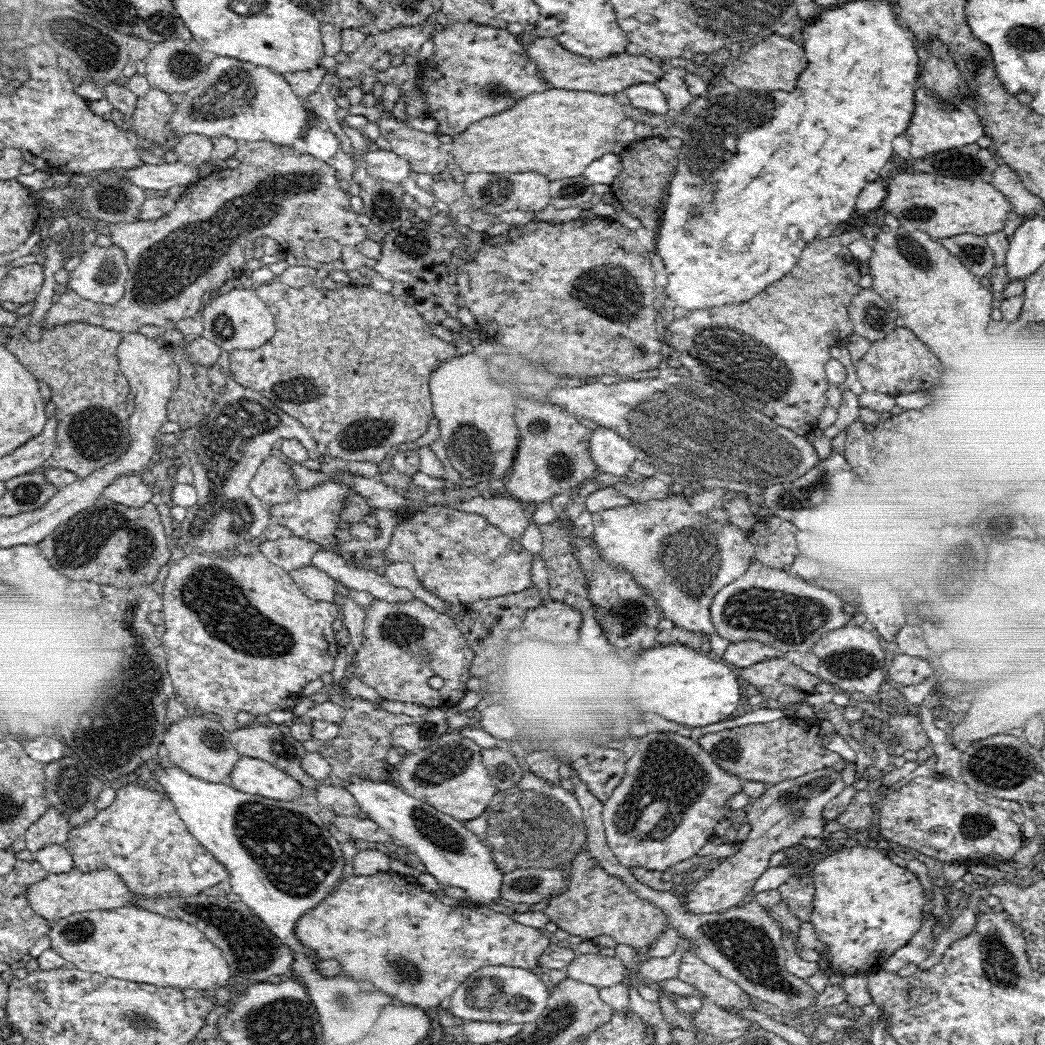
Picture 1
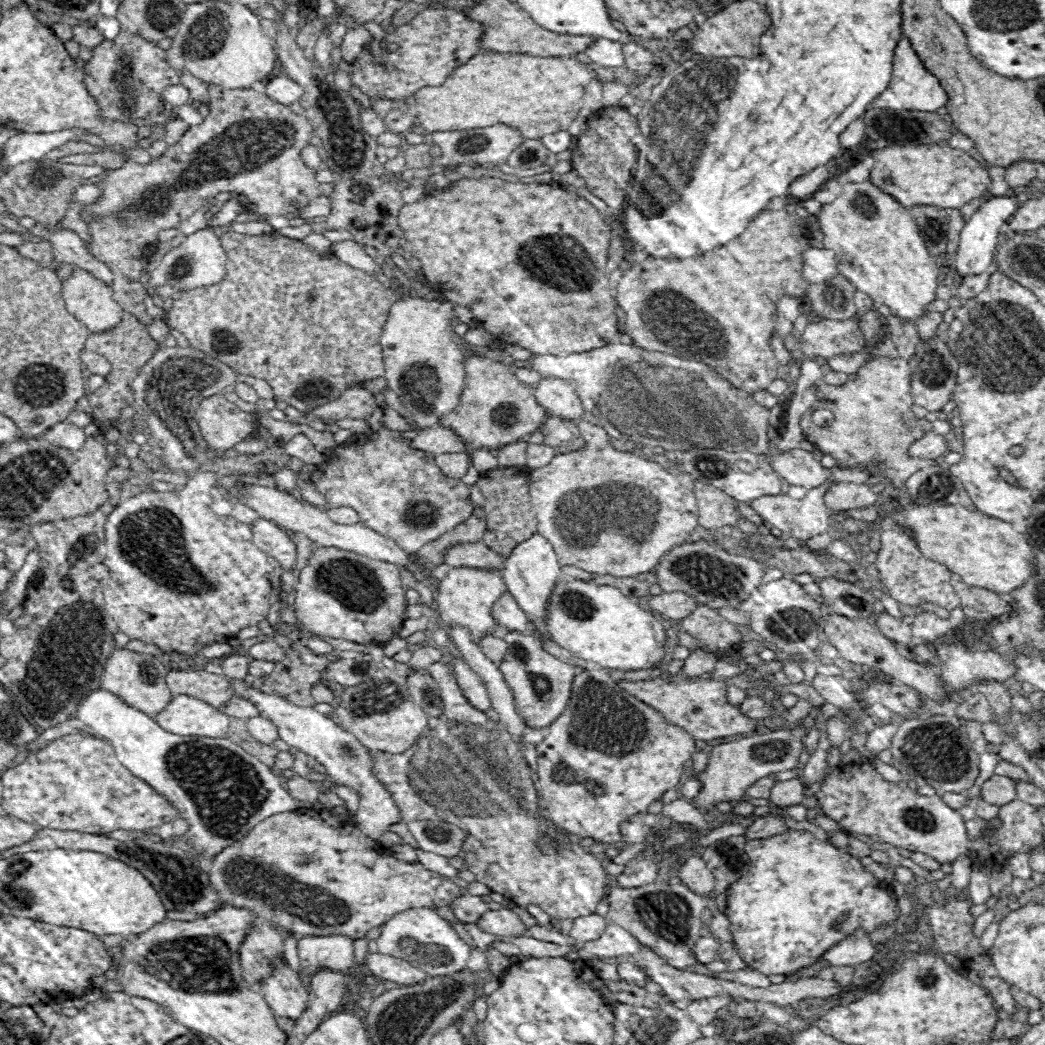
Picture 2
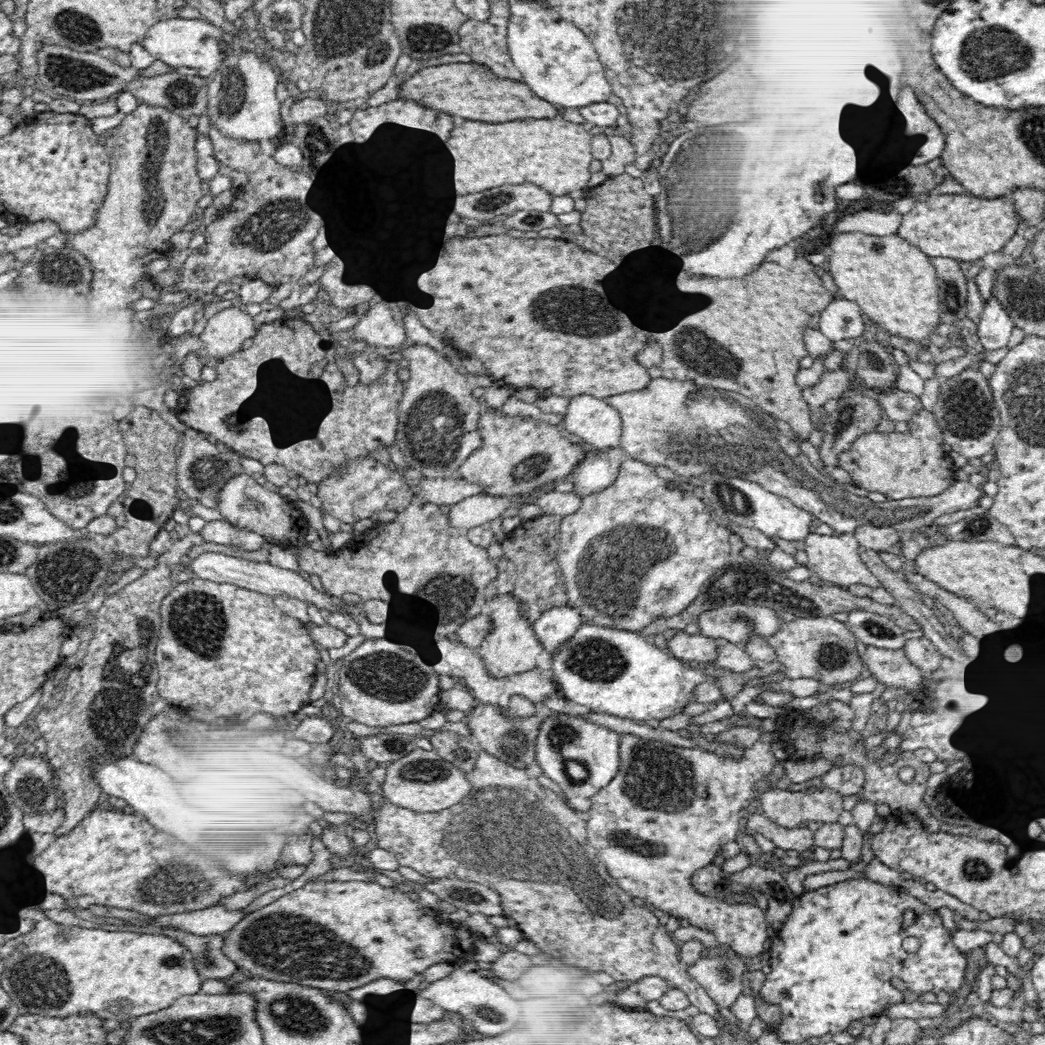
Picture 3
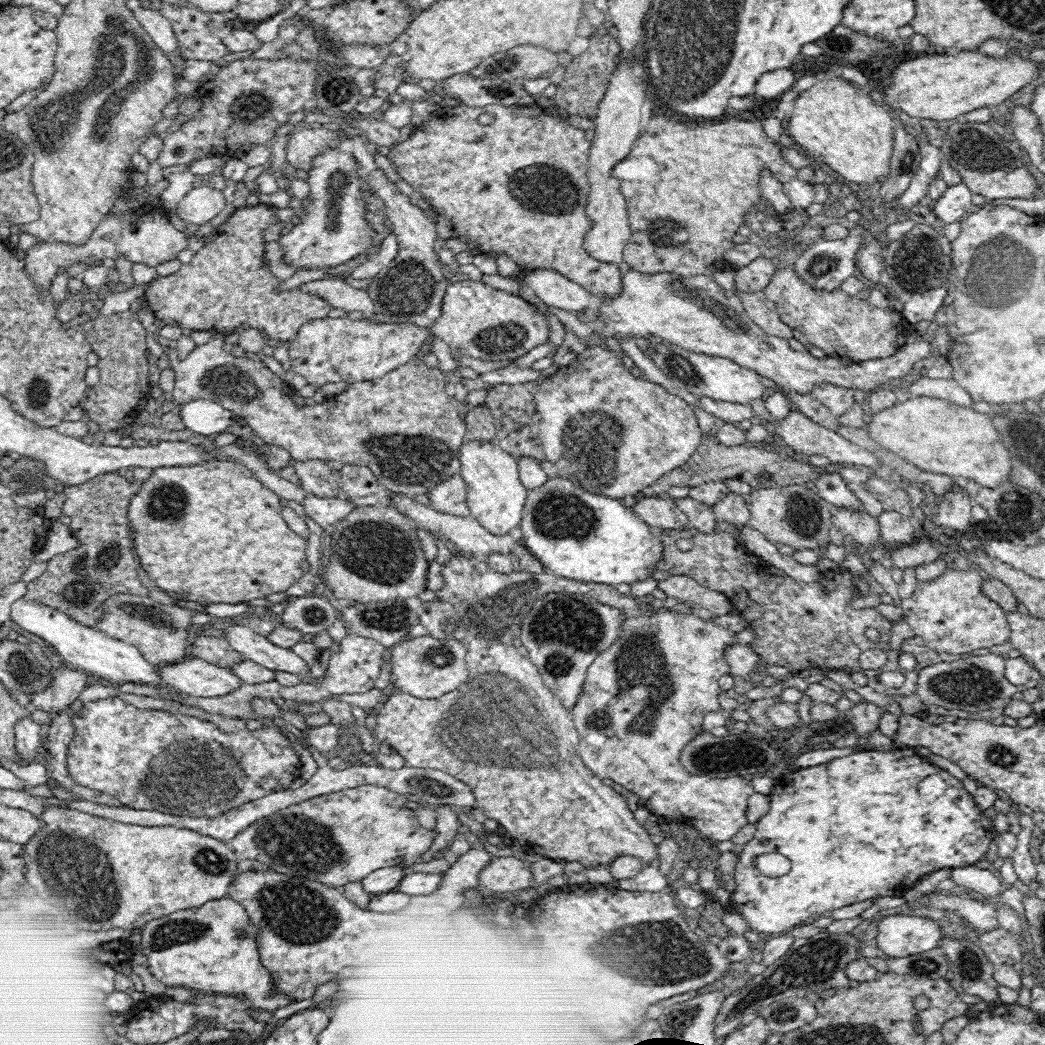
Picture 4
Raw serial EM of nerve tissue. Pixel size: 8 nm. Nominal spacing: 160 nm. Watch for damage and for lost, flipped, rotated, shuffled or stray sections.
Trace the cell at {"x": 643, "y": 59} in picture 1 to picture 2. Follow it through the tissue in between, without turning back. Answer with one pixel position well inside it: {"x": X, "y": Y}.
{"x": 507, "y": 28}

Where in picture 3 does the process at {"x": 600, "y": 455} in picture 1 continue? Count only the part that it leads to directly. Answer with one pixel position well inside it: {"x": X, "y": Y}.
{"x": 593, "y": 417}

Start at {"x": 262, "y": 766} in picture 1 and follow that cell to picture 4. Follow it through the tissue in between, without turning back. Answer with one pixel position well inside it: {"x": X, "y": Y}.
{"x": 195, "y": 676}

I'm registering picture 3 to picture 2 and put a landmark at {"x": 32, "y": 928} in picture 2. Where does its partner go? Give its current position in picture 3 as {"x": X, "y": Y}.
{"x": 57, "y": 1016}

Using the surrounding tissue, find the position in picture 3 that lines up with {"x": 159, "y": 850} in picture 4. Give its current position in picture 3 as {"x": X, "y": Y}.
{"x": 126, "y": 951}

